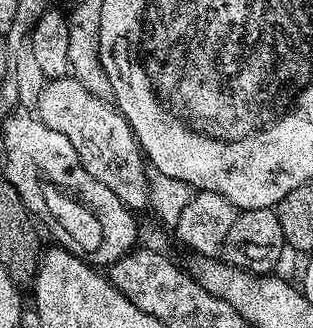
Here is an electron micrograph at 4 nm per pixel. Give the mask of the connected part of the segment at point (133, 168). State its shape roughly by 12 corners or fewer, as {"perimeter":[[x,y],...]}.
{"perimeter":[[66,75],[34,112],[127,208],[150,172],[115,103]]}

